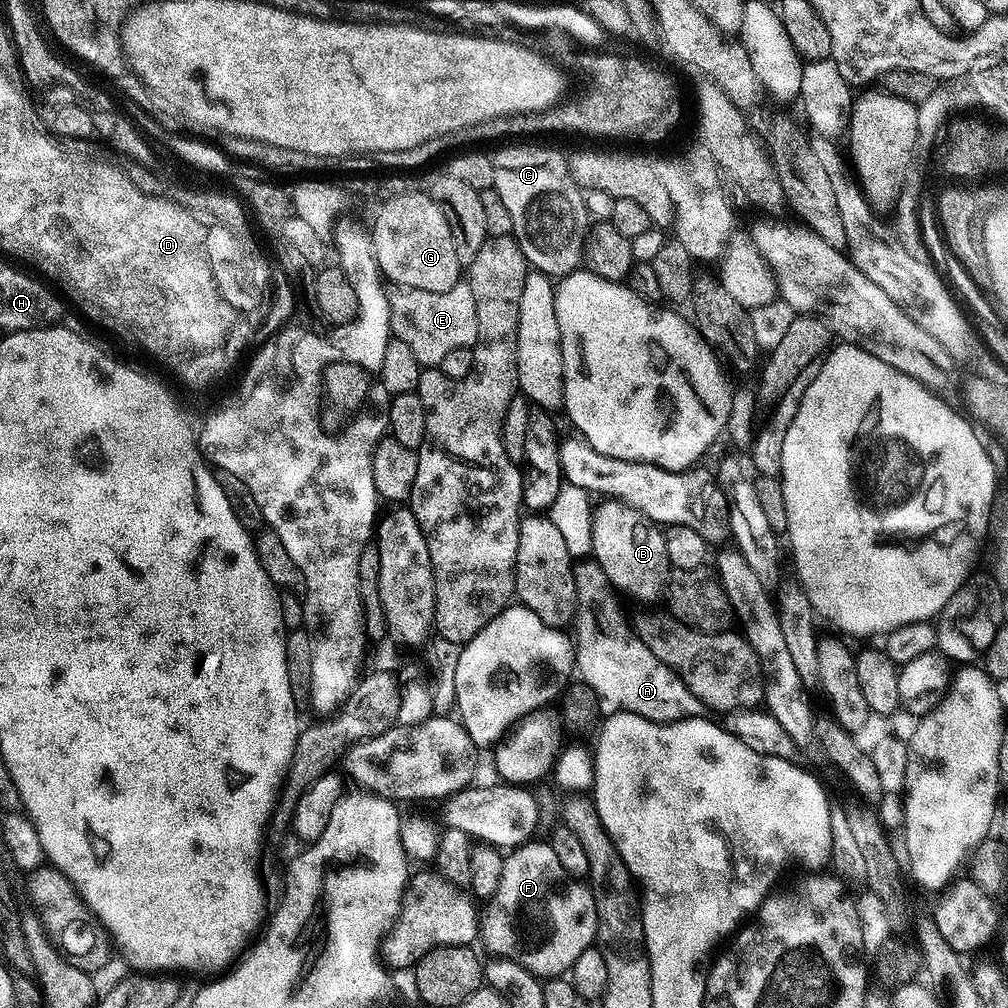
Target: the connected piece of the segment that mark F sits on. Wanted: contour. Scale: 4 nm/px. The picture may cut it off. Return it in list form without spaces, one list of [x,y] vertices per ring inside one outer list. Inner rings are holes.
[[[527,842],[511,849],[504,856],[502,882],[489,901],[488,909],[483,909],[480,917],[479,939],[489,948],[489,953],[518,962],[541,978],[560,978],[571,973],[574,962],[578,962],[582,950],[593,947],[596,939],[598,914],[594,906],[594,894],[583,879],[562,870],[562,862],[554,855],[547,842]]]

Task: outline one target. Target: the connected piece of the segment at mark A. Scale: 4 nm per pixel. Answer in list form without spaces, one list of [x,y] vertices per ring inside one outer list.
[[[588,558],[585,564],[577,563],[572,573],[576,583],[574,668],[582,683],[594,690],[601,713],[610,717],[615,712],[629,712],[659,724],[703,717],[704,703],[673,668],[658,662],[646,650],[644,643],[633,634],[629,621],[616,613],[612,605],[614,592],[602,566]]]

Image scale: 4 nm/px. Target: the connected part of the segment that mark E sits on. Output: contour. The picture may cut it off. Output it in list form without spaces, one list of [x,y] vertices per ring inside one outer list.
[[[461,278],[460,281],[450,290],[445,292],[431,292],[430,290],[414,290],[413,288],[393,287],[388,293],[388,301],[390,302],[390,326],[392,327],[393,337],[402,342],[406,342],[406,346],[410,346],[410,350],[414,350],[414,358],[418,358],[418,362],[422,366],[438,366],[442,362],[442,358],[446,358],[446,354],[450,354],[450,350],[458,350],[459,348],[472,348],[478,338],[478,310],[474,310],[474,290],[468,285],[467,279]]]

